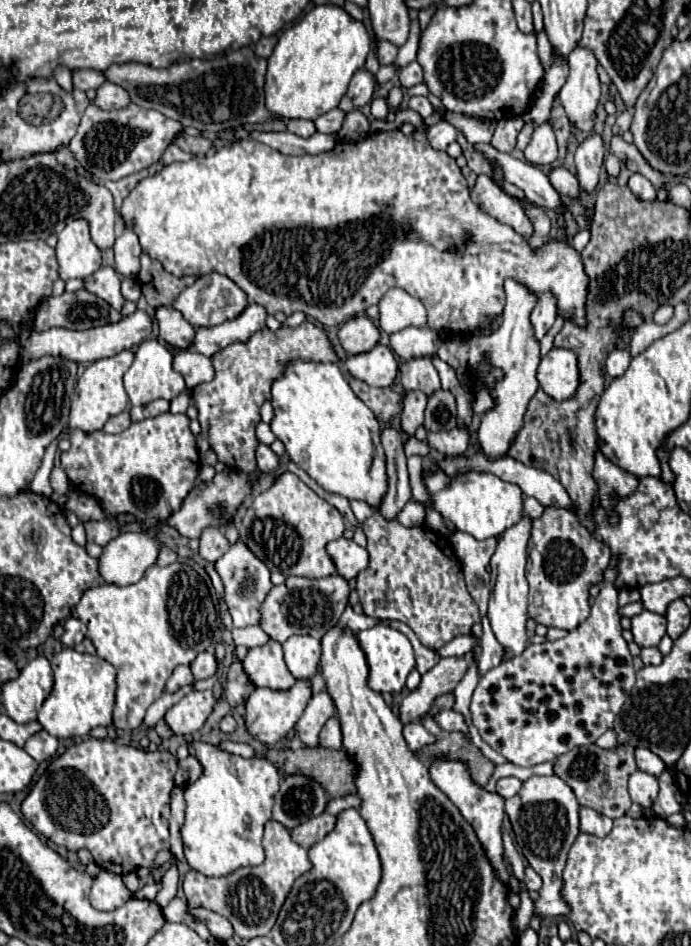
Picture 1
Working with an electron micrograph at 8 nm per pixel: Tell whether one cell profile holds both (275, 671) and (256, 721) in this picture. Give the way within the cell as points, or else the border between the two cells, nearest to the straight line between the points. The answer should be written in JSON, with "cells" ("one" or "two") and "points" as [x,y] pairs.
{"cells":"two","points":[[256,687],[265,687],[273,690],[288,690],[289,688],[291,688],[291,686],[293,686],[293,684],[295,684],[296,679]]}

